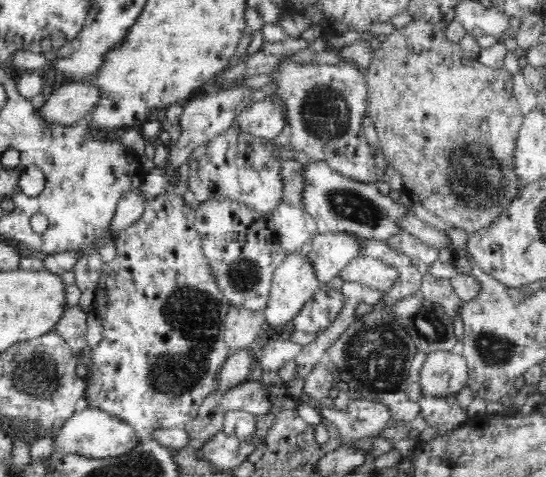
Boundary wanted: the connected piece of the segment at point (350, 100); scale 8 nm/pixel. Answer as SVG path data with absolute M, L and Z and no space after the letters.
M283 61L282 66L273 69L271 83L275 85L275 93L268 96L269 102L275 102L281 106L281 114L285 120L284 127L289 129L291 136L287 143L295 152L307 153L311 159L325 161L331 168L344 177L353 179L358 183L375 185L379 174L374 163L374 148L369 144L363 131L363 113L365 103L363 99L368 97L368 85L365 72L350 61L341 61L335 65L303 65L293 61Z

